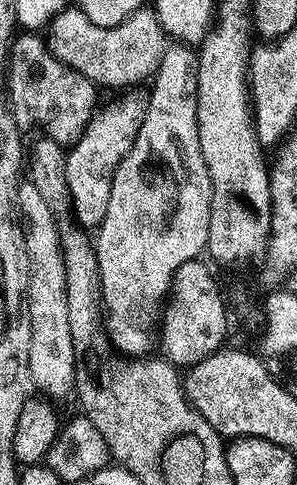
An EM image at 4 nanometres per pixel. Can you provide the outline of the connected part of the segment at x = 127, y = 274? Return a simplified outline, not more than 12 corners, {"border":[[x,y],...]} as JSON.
{"border":[[167,45],[93,239],[111,347],[208,244],[198,55]]}

